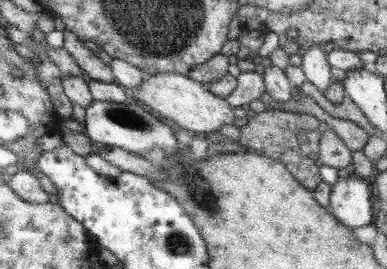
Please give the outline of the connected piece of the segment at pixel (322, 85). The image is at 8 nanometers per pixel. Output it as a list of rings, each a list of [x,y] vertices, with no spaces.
[[[324,45],[310,47],[302,56],[302,70],[305,72],[307,82],[311,82],[322,95],[333,84],[334,78],[330,71],[331,63],[328,62]]]

